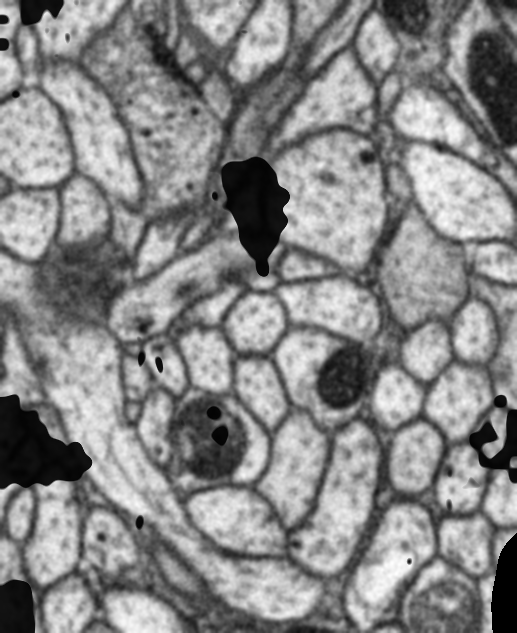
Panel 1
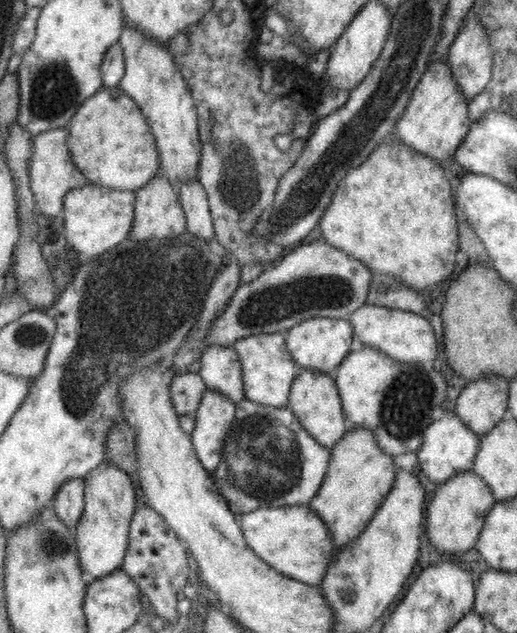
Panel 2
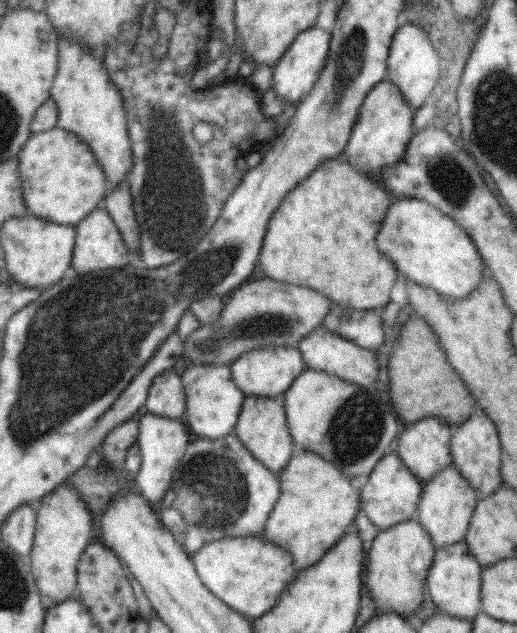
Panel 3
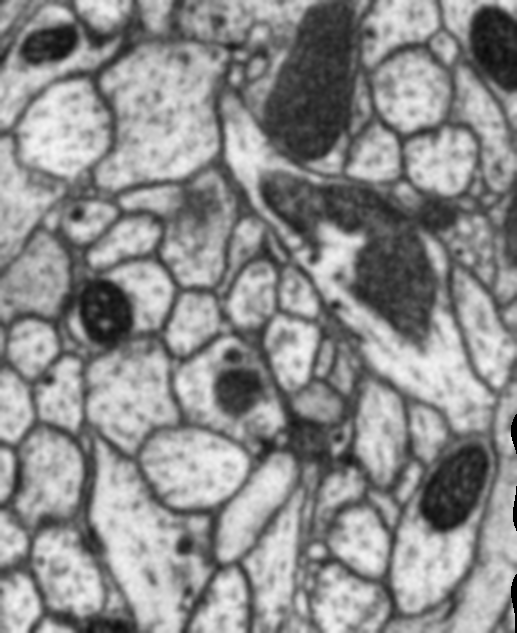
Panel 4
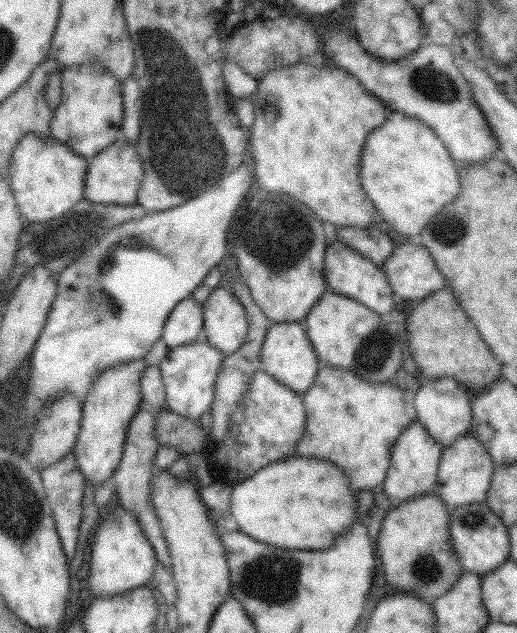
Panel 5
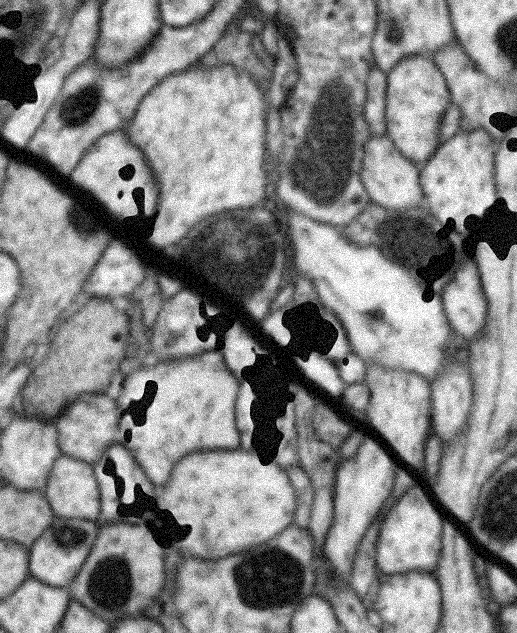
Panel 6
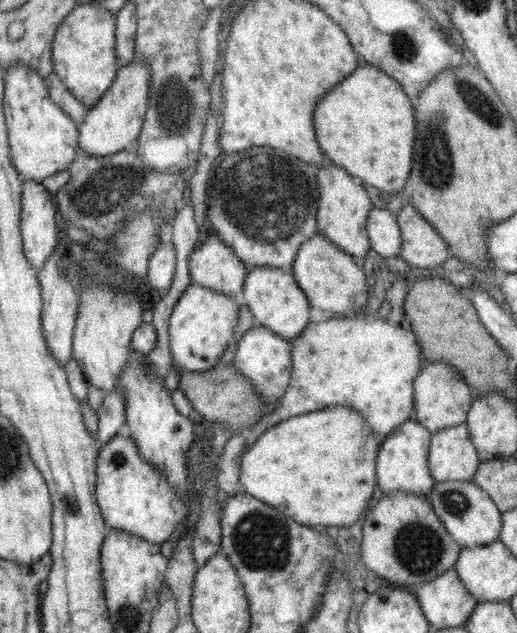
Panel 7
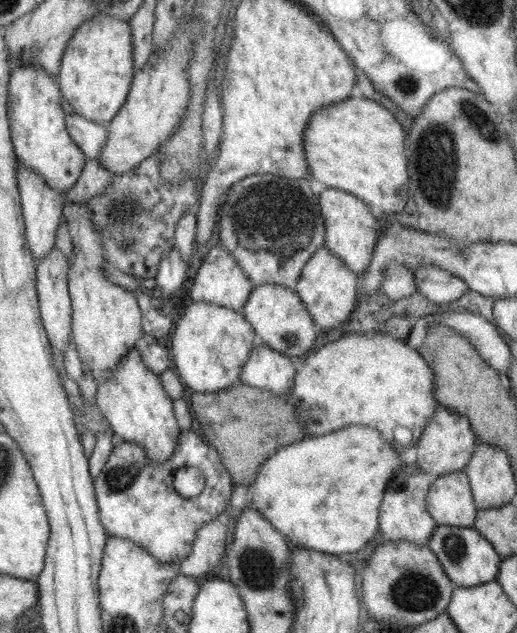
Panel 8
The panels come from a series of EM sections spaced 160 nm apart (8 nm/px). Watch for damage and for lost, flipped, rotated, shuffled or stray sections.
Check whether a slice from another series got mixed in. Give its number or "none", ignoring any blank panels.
none

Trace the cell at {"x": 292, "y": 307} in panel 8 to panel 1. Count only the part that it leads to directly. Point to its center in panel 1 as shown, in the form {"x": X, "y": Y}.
{"x": 257, "y": 383}

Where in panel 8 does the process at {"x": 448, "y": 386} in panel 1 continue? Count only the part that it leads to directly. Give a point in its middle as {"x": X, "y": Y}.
{"x": 450, "y": 502}

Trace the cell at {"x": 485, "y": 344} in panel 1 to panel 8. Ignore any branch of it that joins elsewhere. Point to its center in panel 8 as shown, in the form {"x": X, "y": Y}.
{"x": 488, "y": 473}

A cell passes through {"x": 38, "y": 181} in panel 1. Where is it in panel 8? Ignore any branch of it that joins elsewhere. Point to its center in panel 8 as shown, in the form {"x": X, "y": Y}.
{"x": 95, "y": 72}

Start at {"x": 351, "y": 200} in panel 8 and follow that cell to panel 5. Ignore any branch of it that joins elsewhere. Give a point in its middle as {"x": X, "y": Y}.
{"x": 347, "y": 273}

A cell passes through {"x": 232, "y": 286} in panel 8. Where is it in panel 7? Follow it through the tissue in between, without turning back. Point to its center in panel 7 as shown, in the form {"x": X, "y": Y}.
{"x": 212, "y": 264}

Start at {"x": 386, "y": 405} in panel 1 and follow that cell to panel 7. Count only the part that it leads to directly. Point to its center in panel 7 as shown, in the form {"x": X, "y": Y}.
{"x": 401, "y": 465}

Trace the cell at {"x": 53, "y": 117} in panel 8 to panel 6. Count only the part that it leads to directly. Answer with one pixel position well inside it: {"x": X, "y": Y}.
{"x": 458, "y": 183}

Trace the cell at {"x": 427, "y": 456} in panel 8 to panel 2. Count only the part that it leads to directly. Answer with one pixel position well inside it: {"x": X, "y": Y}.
{"x": 484, "y": 404}

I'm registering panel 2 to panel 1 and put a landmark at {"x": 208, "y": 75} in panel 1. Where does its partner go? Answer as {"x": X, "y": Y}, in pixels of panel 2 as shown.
{"x": 293, "y": 101}

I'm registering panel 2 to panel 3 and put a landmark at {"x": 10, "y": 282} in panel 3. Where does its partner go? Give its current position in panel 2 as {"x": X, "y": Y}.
{"x": 67, "y": 237}

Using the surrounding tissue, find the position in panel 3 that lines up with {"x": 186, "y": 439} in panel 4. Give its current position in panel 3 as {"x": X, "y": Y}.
{"x": 260, "y": 536}

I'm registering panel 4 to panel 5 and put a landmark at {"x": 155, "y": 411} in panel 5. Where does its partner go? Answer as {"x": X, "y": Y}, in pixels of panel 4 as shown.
{"x": 323, "y": 373}

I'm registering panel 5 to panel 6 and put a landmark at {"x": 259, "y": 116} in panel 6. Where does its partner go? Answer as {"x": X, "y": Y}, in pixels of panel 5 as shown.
{"x": 248, "y": 97}

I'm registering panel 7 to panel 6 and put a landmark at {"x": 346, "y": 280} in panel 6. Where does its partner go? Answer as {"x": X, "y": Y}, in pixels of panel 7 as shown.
{"x": 155, "y": 232}

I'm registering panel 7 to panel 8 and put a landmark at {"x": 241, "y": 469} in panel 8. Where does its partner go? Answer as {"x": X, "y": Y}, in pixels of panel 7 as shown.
{"x": 239, "y": 440}

